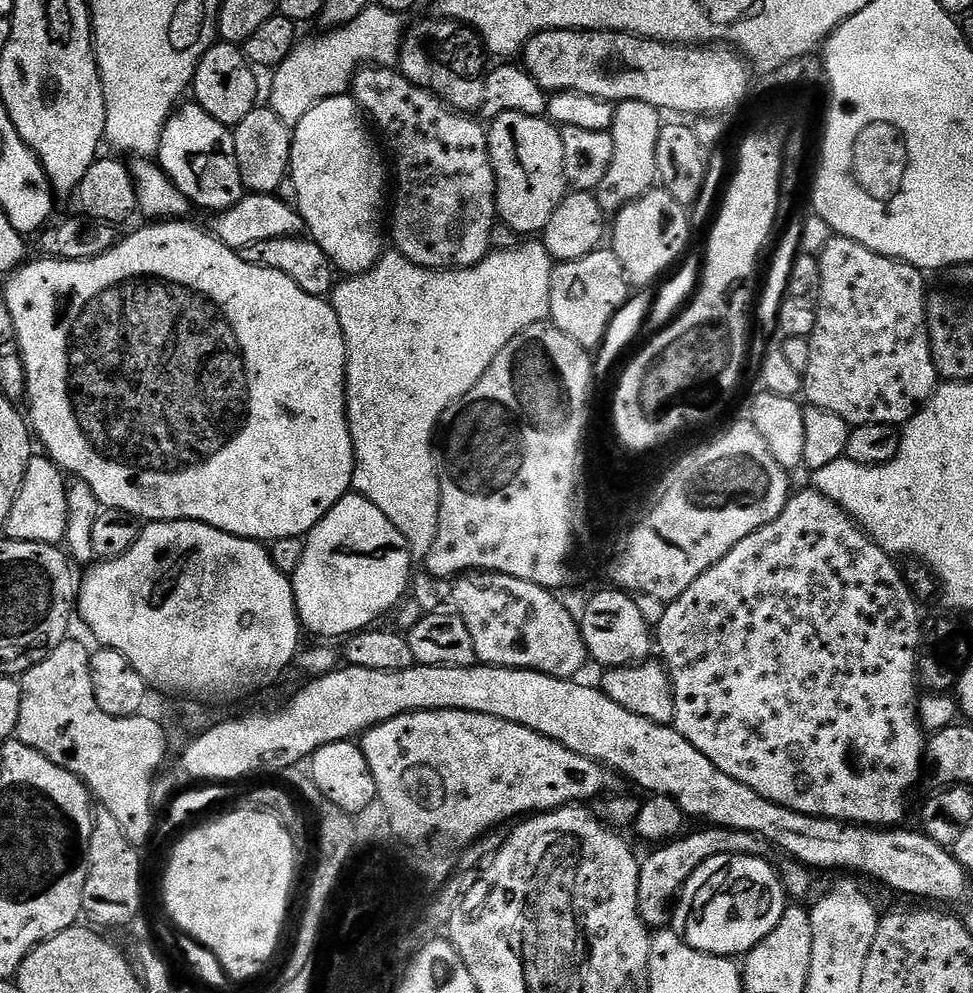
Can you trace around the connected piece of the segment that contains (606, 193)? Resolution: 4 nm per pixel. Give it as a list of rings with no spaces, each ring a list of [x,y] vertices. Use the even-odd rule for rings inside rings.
[[[637,100],[619,101],[615,109],[614,122],[610,129],[614,142],[614,158],[610,162],[610,170],[606,170],[606,178],[602,178],[602,182],[598,182],[594,190],[598,206],[602,206],[605,214],[615,214],[630,201],[652,191],[658,180],[656,150],[662,127],[661,109],[650,106],[650,102]]]

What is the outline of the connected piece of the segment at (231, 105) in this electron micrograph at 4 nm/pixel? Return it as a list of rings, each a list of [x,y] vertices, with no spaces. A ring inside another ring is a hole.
[[[217,42],[198,62],[190,85],[191,95],[196,95],[193,96],[195,103],[206,110],[210,118],[229,126],[238,125],[258,106],[256,95],[260,92],[260,84],[252,71],[253,65],[237,45]]]

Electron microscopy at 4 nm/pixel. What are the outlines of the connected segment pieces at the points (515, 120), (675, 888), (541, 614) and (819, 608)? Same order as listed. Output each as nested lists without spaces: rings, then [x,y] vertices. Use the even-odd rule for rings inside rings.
[[[507,112],[497,120],[491,121],[487,133],[488,157],[492,160],[492,169],[496,175],[496,215],[499,223],[505,224],[519,234],[543,233],[546,222],[550,222],[550,214],[558,210],[558,206],[569,191],[568,183],[564,181],[560,128],[544,116]]]
[[[700,826],[697,832],[685,831],[674,840],[669,840],[651,849],[648,857],[640,860],[640,877],[638,878],[638,910],[642,914],[644,923],[649,929],[660,930],[669,923],[673,915],[673,901],[684,891],[684,883],[689,876],[706,862],[715,856],[734,854],[735,856],[758,856],[765,855],[765,841],[760,837],[734,830],[733,828],[718,828],[715,826]],[[672,900],[672,901],[671,901]],[[668,903],[670,903],[668,905]]]
[[[481,572],[464,574],[447,583],[440,582],[436,592],[444,596],[448,592],[451,611],[466,622],[466,630],[470,630],[470,638],[474,641],[474,650],[479,663],[493,664],[503,668],[534,668],[542,674],[550,674],[554,678],[570,680],[579,677],[584,663],[589,663],[588,647],[580,633],[577,617],[560,600],[555,600],[549,589],[538,586],[534,582],[526,582],[522,578],[507,576],[501,572]]]
[[[808,486],[805,492],[800,492],[797,496],[796,493],[789,495],[788,504],[782,510],[782,514],[778,514],[778,518],[774,518],[774,522],[770,522],[759,528],[754,534],[742,538],[742,542],[738,542],[738,546],[734,546],[734,550],[730,550],[730,554],[726,554],[714,566],[710,566],[710,570],[703,572],[677,600],[671,601],[665,607],[662,620],[654,627],[654,644],[658,649],[658,656],[660,652],[661,657],[659,656],[659,659],[664,667],[668,669],[668,676],[672,680],[672,693],[674,694],[672,724],[676,732],[682,734],[682,738],[686,738],[686,742],[690,742],[690,746],[694,746],[694,750],[706,754],[706,758],[710,758],[710,762],[714,762],[714,766],[718,766],[718,770],[722,770],[722,774],[730,774],[730,778],[750,786],[750,790],[754,790],[770,802],[781,804],[790,810],[801,812],[807,816],[820,816],[824,820],[843,820],[845,824],[855,824],[857,826],[903,825],[905,823],[904,815],[908,812],[908,791],[919,782],[920,763],[923,765],[926,760],[926,732],[920,725],[918,715],[918,677],[916,674],[922,615],[920,616],[920,608],[916,605],[918,603],[917,597],[909,588],[905,573],[903,571],[899,572],[896,569],[896,564],[897,561],[889,556],[887,552],[883,552],[874,543],[872,537],[847,512],[843,512],[833,500],[816,491],[815,487]]]

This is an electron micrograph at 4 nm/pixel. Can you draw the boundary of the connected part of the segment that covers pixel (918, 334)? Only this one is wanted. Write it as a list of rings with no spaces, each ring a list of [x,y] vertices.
[[[833,235],[826,241],[824,248],[818,253],[820,261],[820,274],[822,276],[822,286],[820,287],[820,297],[816,307],[816,321],[812,335],[808,337],[809,342],[809,366],[806,367],[802,375],[802,396],[807,403],[814,408],[830,410],[830,414],[838,414],[850,426],[858,424],[890,424],[893,426],[903,426],[928,403],[933,392],[938,387],[938,377],[934,358],[932,357],[932,347],[928,337],[928,305],[926,303],[926,291],[924,292],[925,273],[905,260],[894,260],[890,256],[883,256],[874,250],[867,248],[865,244],[854,242],[845,236]]]

